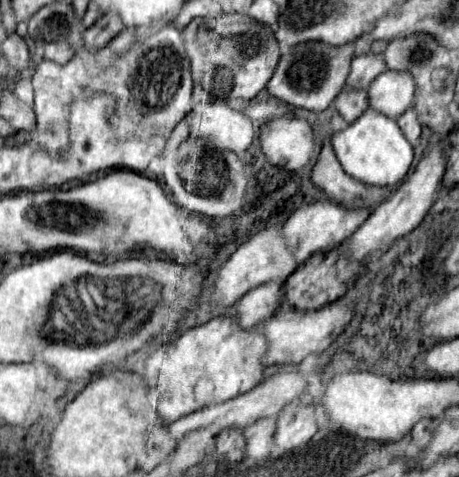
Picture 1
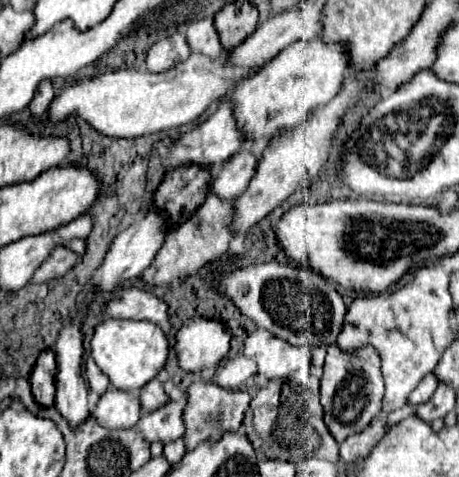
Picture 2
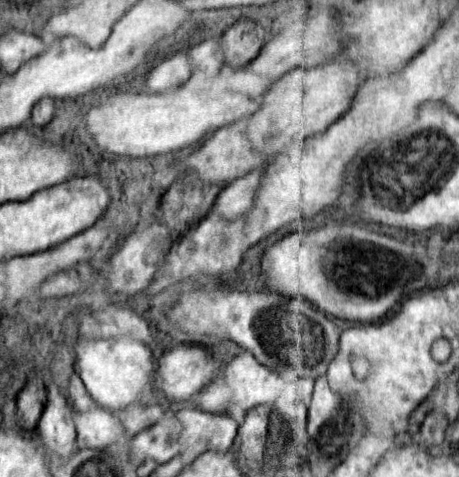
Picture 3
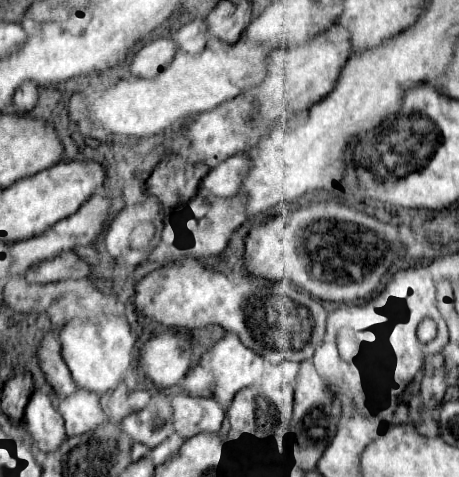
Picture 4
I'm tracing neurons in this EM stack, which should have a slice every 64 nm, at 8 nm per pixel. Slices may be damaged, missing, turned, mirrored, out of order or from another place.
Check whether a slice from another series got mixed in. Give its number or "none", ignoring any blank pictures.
none

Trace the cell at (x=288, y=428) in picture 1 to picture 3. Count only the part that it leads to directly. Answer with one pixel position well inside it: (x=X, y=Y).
(x=175, y=71)

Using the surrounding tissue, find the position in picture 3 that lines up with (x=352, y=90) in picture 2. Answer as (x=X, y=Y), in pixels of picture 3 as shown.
(x=349, y=120)

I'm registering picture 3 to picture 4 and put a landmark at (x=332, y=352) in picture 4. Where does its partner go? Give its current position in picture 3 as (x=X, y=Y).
(x=346, y=370)

